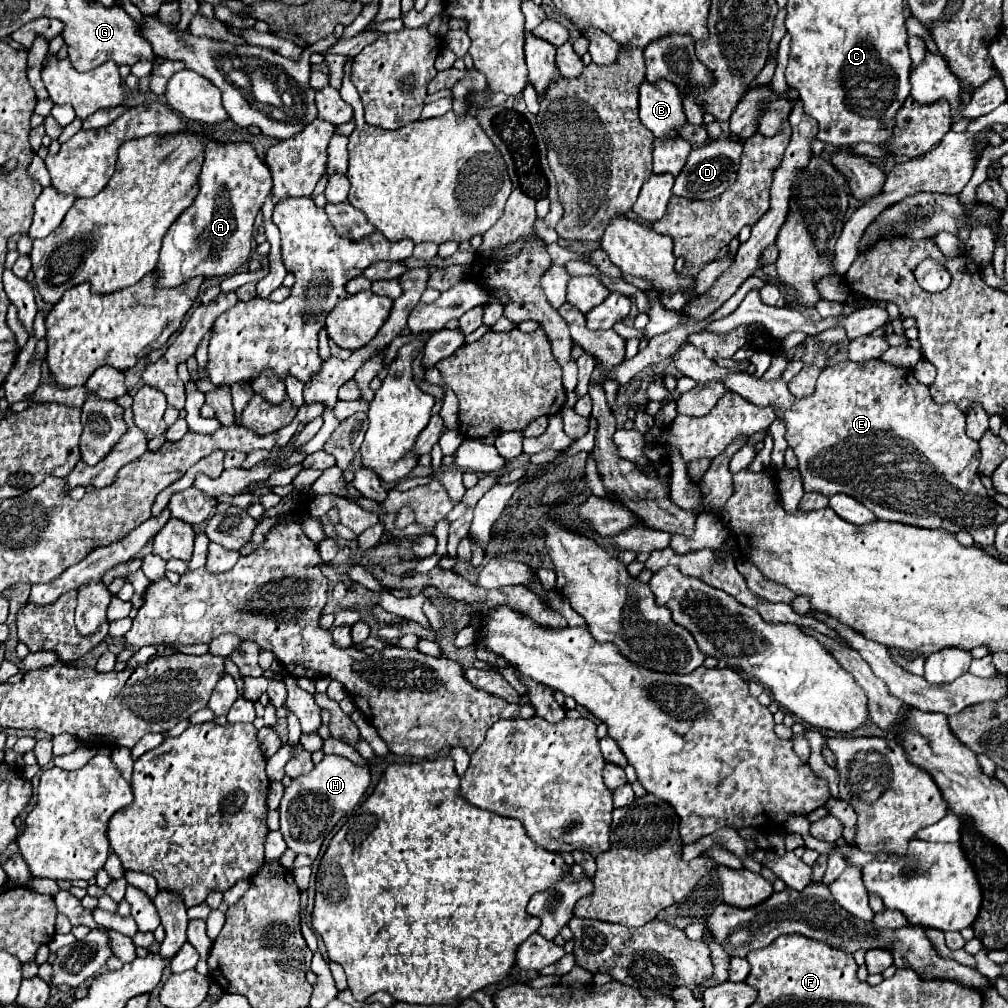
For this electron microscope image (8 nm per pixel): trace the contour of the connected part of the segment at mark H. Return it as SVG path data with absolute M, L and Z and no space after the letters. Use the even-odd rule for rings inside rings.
M325 754L319 764L313 766L309 774L301 774L291 780L281 798L279 814L281 814L281 834L287 846L297 854L307 854L311 860L317 858L325 836L333 830L333 826L353 810L365 790L371 784L371 774L367 766L357 766L343 756Z

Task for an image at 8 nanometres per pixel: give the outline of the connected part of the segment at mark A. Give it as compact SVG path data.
M209 140L205 148L205 164L199 178L201 190L195 202L175 220L163 238L157 264L159 288L185 284L199 274L207 280L227 276L243 266L251 252L255 216L263 206L265 196L273 188L271 172L255 154L251 144L221 144Z

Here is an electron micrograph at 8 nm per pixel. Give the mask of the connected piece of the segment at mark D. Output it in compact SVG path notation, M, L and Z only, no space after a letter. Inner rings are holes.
M711 140L699 148L693 148L691 154L687 156L687 162L681 174L675 178L673 194L689 198L689 200L711 200L719 196L727 188L727 184L735 182L741 150L743 150L743 144L735 140Z

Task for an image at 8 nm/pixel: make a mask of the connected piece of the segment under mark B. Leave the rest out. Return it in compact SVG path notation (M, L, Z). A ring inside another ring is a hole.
M669 80L641 82L639 116L655 136L677 136L677 128L687 124L681 94Z

